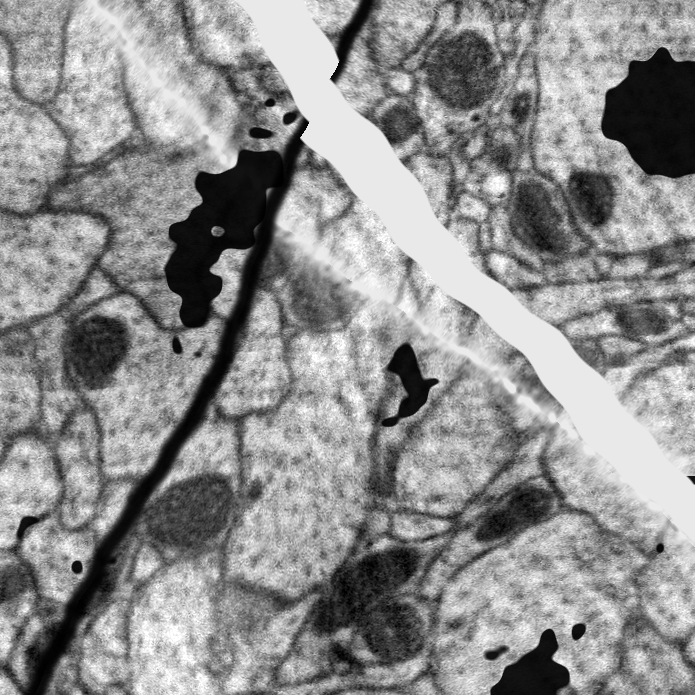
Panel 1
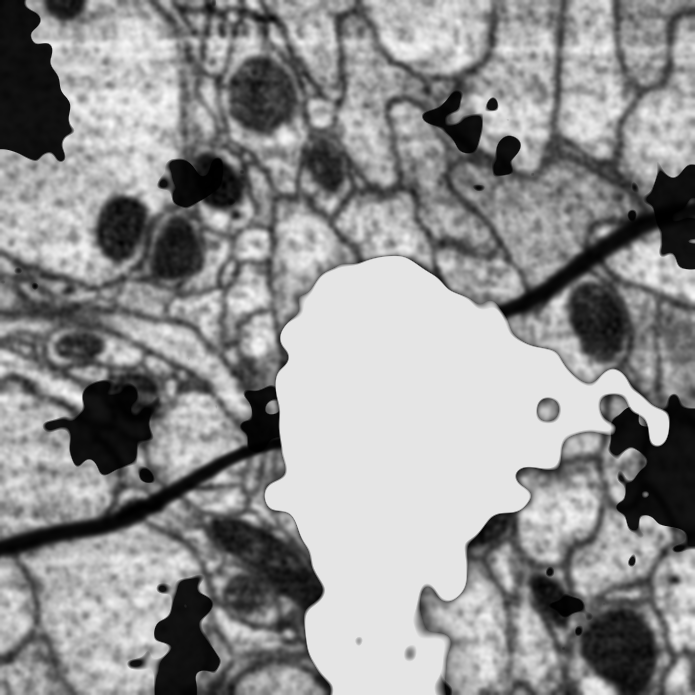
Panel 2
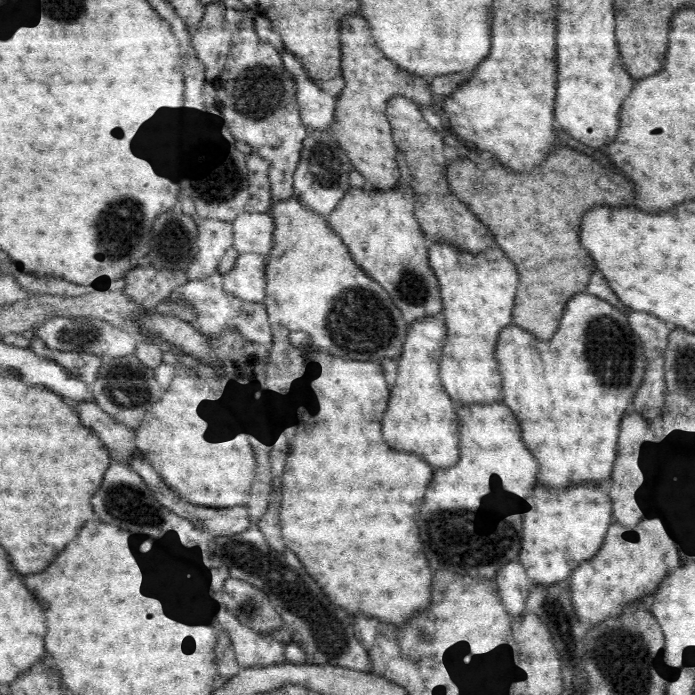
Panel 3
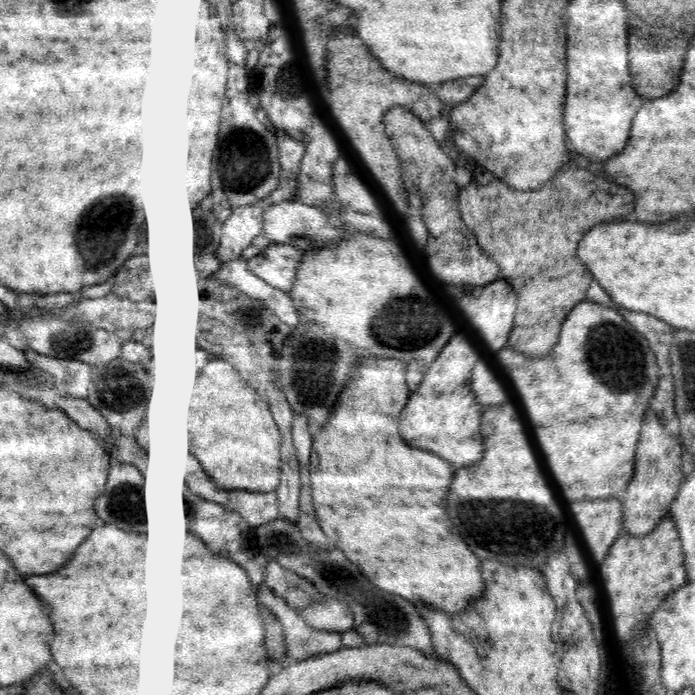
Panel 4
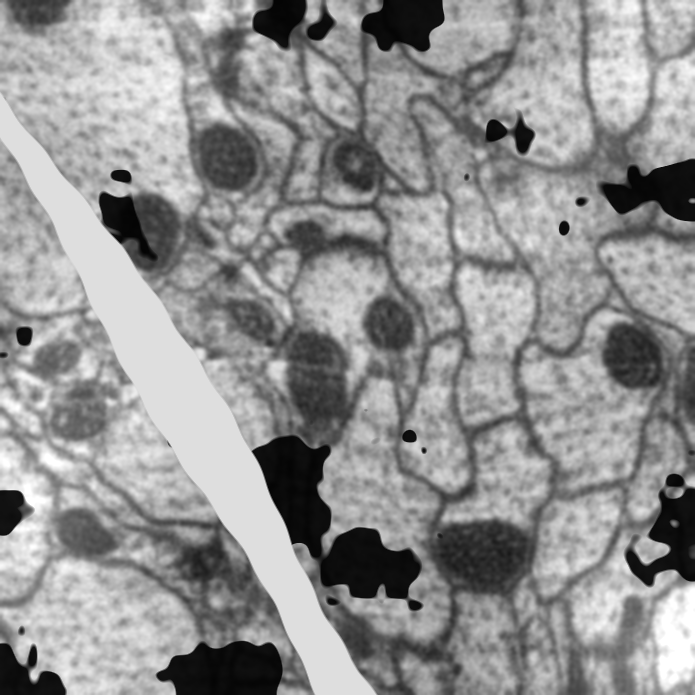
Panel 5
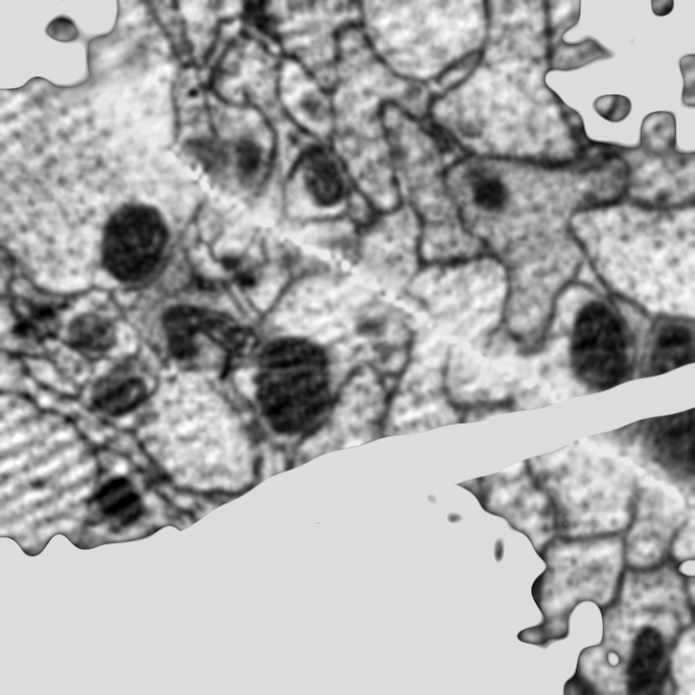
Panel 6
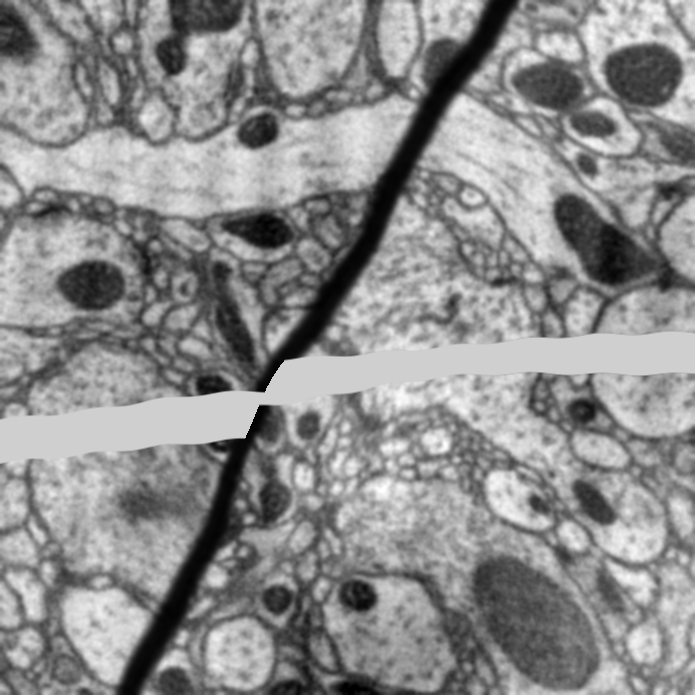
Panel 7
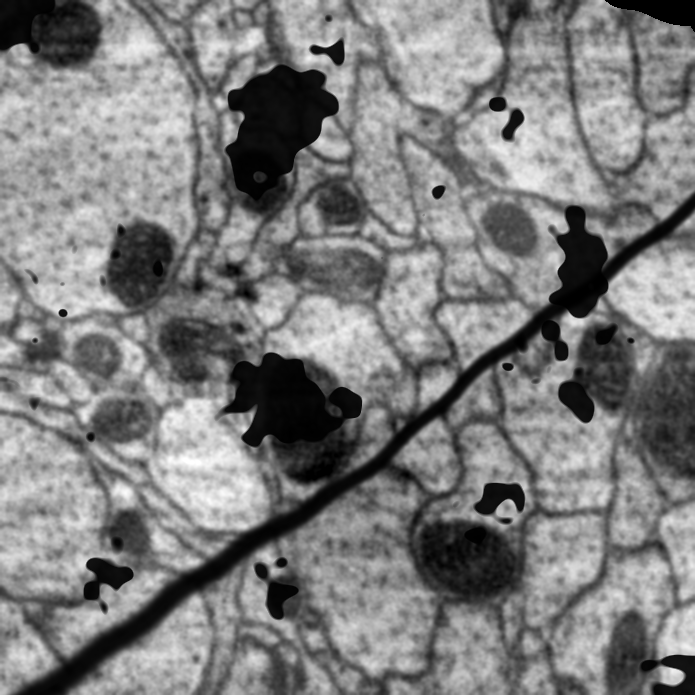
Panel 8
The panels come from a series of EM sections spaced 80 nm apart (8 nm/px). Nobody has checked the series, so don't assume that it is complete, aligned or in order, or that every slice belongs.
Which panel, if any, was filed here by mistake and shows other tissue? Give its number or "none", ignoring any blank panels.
7

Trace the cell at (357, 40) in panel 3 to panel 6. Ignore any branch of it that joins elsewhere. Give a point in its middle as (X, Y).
(365, 82)

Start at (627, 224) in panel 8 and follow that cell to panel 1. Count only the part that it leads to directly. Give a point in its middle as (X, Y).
(130, 192)

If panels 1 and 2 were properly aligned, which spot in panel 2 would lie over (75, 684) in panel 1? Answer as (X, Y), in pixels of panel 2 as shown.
(563, 681)

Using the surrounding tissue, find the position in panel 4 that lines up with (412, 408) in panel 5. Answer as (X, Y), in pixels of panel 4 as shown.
(419, 395)

